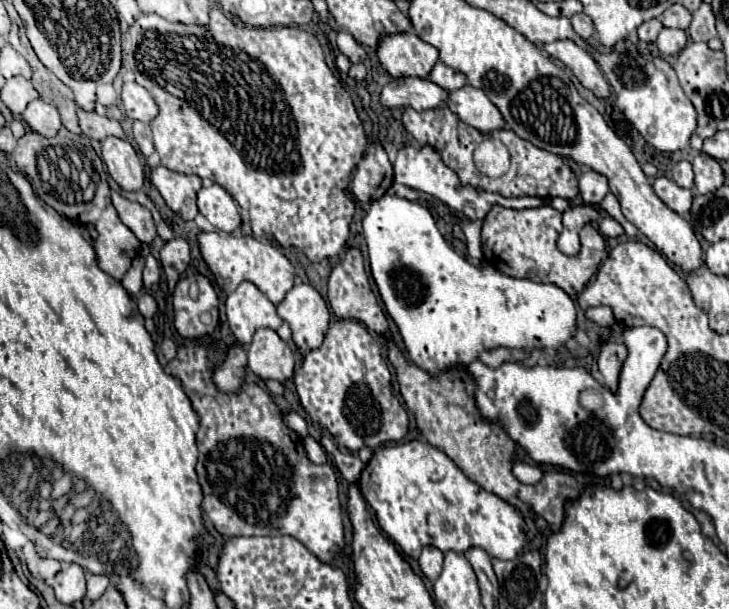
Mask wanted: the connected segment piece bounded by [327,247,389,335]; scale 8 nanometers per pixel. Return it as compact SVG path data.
M351 247L345 253L343 261L333 269L333 273L329 277L327 299L329 299L329 305L331 305L331 309L333 309L333 313L337 317L341 317L341 319L355 319L355 321L363 323L367 329L375 329L381 335L389 333L387 317L385 317L383 309L379 307L373 291L371 291L371 285L369 285L367 273L365 273L365 265L363 265L363 255L361 255L359 249Z

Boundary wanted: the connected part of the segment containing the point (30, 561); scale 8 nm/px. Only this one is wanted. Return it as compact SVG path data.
M27 543L23 547L23 555L27 559L27 567L29 567L29 573L35 577L35 579L41 579L41 581L49 581L53 579L59 569L61 569L61 563L59 561L43 561L37 553L35 553L35 547L31 543Z

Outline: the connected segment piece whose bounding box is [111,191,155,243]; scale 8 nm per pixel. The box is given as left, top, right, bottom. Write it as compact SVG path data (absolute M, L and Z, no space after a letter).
M111 191L111 203L117 209L119 219L137 235L139 241L151 243L155 239L153 217L151 217L151 213L147 213L147 209L143 209L143 205L125 199L117 191Z

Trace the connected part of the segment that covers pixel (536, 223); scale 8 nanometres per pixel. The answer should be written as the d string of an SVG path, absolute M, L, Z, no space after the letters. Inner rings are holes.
M495 205L483 223L481 245L485 261L491 263L497 271L511 277L525 277L539 283L555 283L573 299L583 291L589 279L597 273L601 257L605 255L605 241L597 229L589 223L581 229L581 251L575 257L567 257L557 249L559 233L563 231L561 213L551 205L537 209L505 209Z

